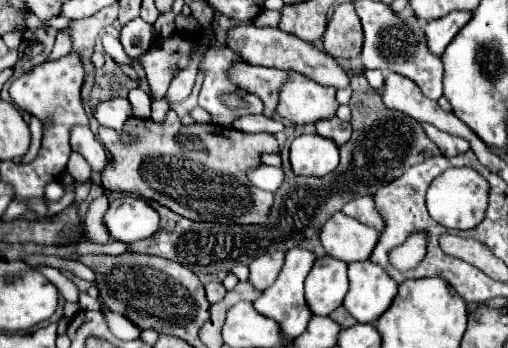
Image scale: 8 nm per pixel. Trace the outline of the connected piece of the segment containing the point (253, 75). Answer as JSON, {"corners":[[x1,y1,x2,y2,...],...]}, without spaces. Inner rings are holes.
{"corners":[[240,62,240,64,232,66,230,76,236,86,260,96,260,100,264,102,264,116,266,118,272,118,276,114,278,92,282,88,282,84,288,80,288,74,284,70,252,66,248,62]]}

